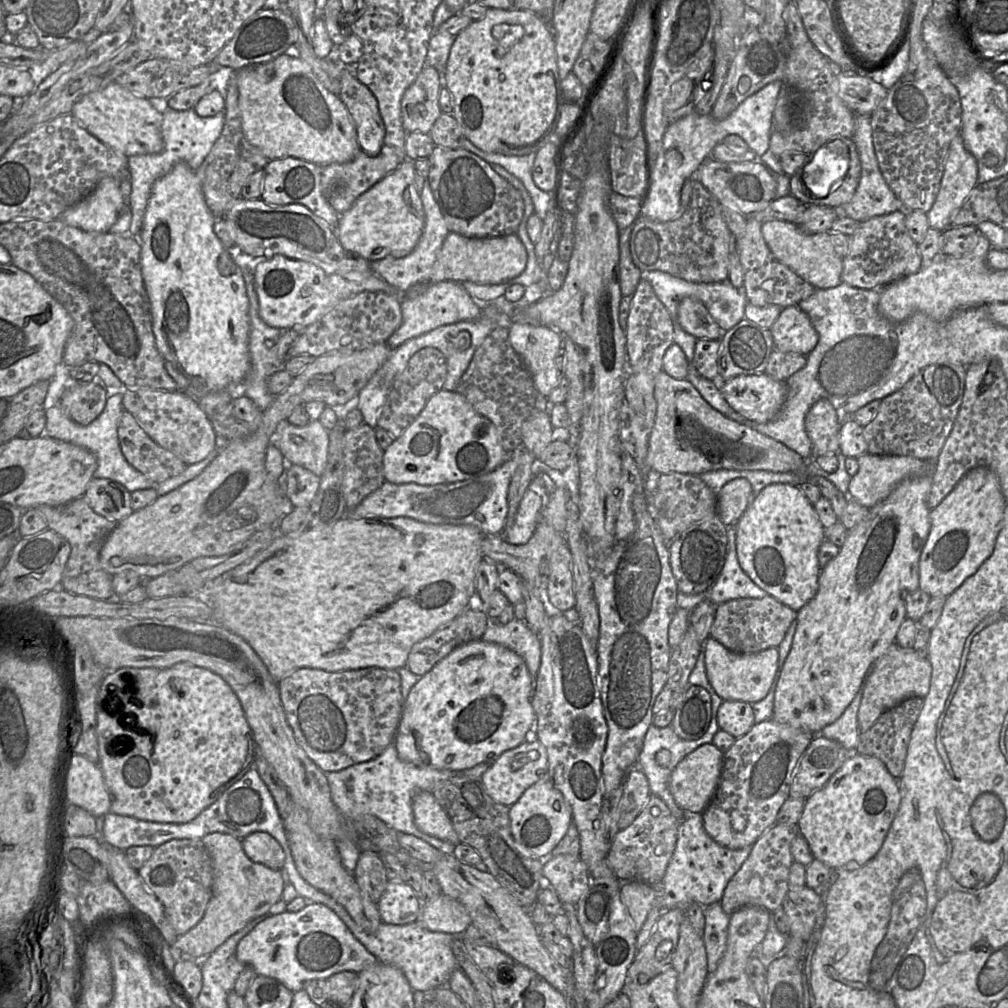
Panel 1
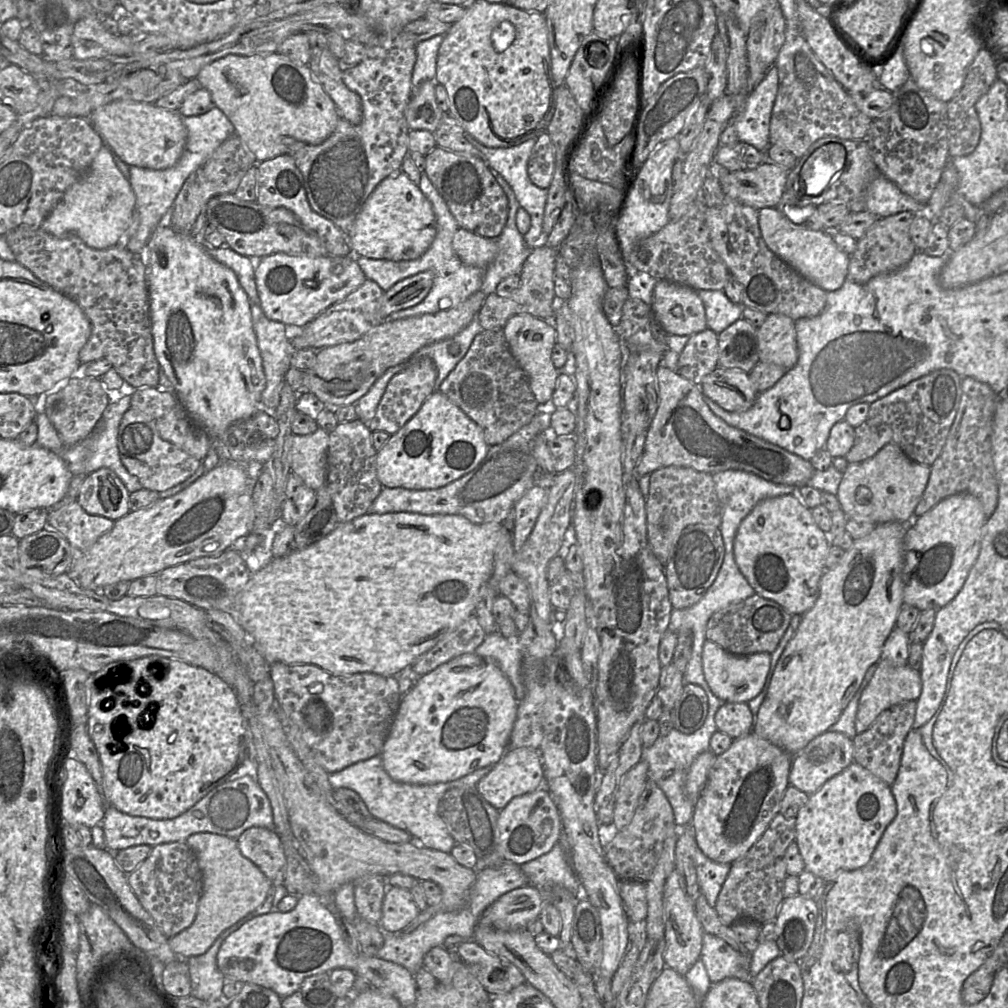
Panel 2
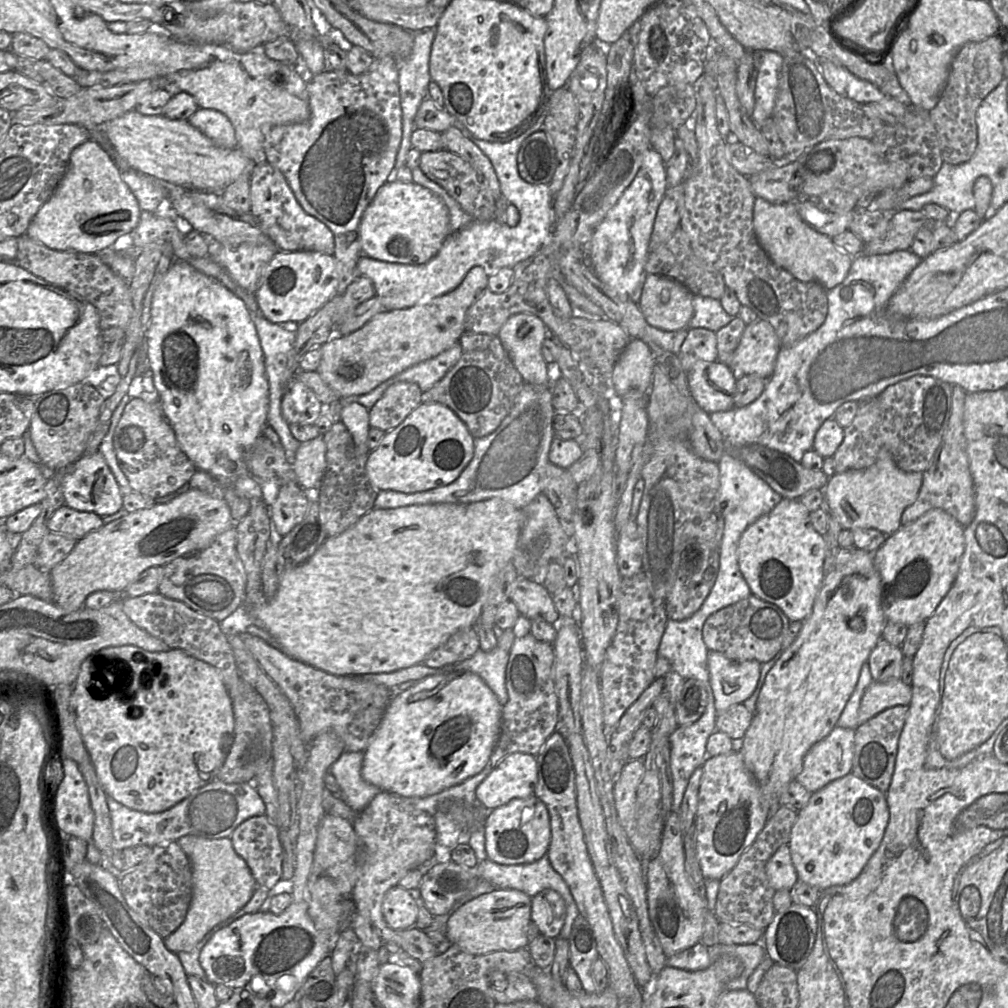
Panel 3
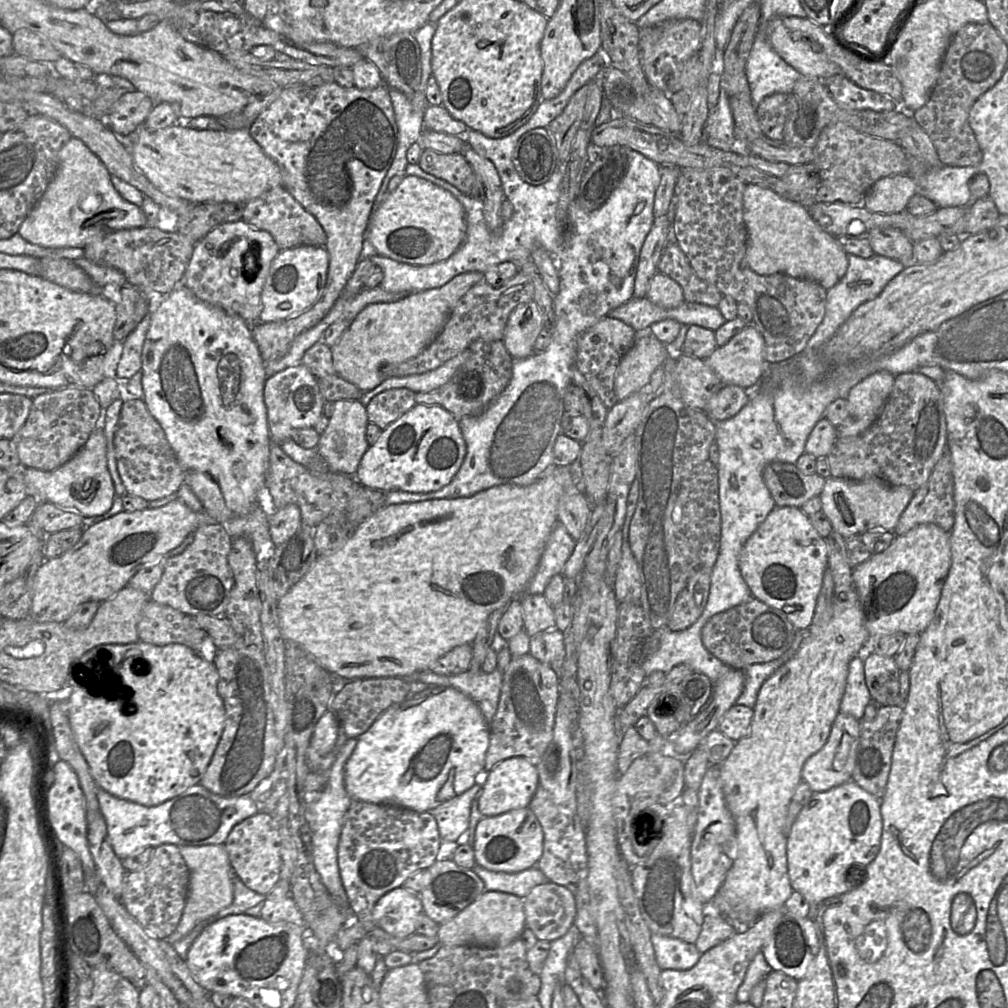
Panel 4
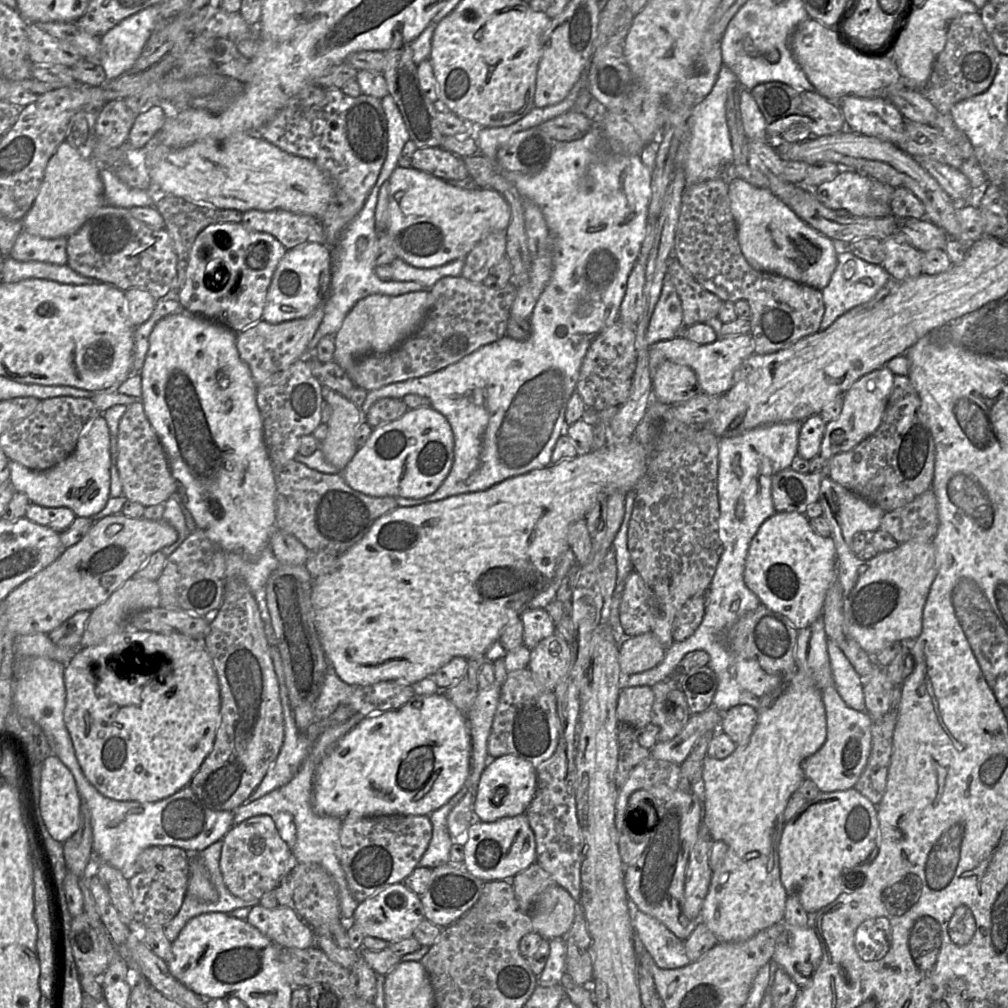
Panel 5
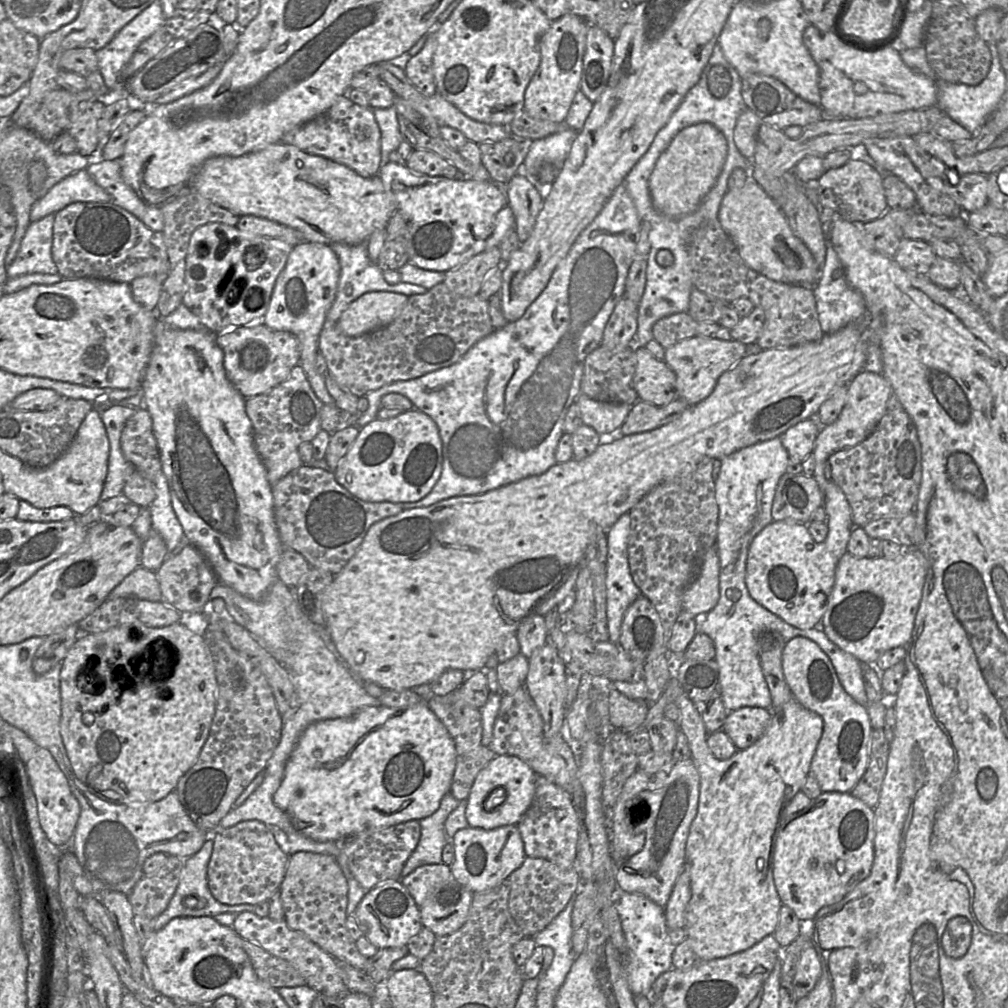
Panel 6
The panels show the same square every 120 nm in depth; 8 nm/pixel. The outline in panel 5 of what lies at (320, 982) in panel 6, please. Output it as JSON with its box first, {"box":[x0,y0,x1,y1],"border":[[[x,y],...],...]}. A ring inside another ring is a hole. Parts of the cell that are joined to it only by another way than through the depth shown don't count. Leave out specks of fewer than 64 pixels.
{"box":[246,904,315,949],"border":[[[258,904],[251,907],[246,921],[282,947],[305,949],[315,945],[312,928],[291,906],[268,909]]]}

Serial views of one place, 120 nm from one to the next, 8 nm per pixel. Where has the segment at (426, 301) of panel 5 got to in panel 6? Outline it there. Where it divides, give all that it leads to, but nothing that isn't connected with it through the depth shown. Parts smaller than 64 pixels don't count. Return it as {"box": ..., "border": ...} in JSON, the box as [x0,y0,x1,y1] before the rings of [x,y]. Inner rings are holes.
{"box":[338,291,408,337],"border":[[[388,291],[367,292],[353,301],[338,320],[338,328],[347,336],[358,337],[392,323],[405,307],[408,296]]]}

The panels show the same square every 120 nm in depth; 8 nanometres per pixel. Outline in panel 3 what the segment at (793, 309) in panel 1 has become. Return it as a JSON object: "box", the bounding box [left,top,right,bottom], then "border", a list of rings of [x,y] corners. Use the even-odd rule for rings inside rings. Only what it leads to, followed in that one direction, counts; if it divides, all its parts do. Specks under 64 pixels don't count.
{"box":[730,320,780,380],"border":[[[764,320],[746,325],[730,368],[738,375],[756,375],[768,380],[773,374],[780,342],[774,328]]]}

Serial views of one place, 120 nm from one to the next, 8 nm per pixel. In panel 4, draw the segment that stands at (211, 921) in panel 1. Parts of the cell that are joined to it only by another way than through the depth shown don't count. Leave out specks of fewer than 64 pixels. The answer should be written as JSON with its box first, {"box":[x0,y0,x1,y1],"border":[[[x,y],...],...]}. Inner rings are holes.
{"box":[165,844,235,944],"border":[[[223,844],[201,846],[178,846],[189,871],[188,891],[180,921],[175,930],[165,939],[170,944],[185,937],[201,921],[217,914],[233,901],[231,873],[235,873],[229,854]]]}

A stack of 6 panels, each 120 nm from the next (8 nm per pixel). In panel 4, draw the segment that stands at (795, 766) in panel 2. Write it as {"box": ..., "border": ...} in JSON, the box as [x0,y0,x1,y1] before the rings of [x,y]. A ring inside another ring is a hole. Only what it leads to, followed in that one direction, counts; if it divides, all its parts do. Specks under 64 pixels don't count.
{"box":[802,712,861,793],"border":[[[838,712],[825,745],[815,754],[810,756],[802,768],[802,781],[806,782],[814,793],[826,792],[851,780],[855,767],[857,749],[860,742],[861,723],[853,716]]]}

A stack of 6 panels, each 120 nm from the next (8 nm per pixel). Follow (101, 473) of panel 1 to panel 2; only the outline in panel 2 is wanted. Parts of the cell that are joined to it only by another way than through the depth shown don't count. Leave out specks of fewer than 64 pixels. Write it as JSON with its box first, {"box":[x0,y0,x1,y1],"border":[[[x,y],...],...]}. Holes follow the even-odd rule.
{"box":[35,395,142,494],"border":[[[128,395],[121,397],[116,402],[108,403],[102,417],[99,419],[90,434],[82,441],[72,446],[67,446],[62,442],[57,430],[50,422],[47,415],[44,412],[40,412],[35,419],[38,430],[36,444],[60,456],[66,462],[72,475],[86,474],[87,476],[100,468],[108,468],[112,470],[131,494],[142,489],[142,485],[138,478],[130,474],[122,464],[117,447],[119,425],[124,413],[130,407],[131,396]]]}

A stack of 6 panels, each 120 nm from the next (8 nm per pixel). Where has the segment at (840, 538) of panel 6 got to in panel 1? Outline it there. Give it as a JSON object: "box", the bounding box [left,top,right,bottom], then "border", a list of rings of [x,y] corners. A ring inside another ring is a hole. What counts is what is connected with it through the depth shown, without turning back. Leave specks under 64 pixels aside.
{"box":[736,485,825,612],"border":[[[768,485],[749,503],[736,524],[739,565],[768,595],[798,612],[818,591],[818,550],[825,541],[824,529],[813,504],[798,486]]]}

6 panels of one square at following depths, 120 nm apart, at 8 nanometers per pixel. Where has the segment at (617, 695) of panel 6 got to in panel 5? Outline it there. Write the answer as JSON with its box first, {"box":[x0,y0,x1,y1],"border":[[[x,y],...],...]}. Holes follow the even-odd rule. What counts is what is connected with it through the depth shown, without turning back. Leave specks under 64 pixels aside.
{"box":[616,686,655,728],"border":[[[649,686],[623,687],[620,690],[616,715],[620,723],[642,728],[651,722],[655,694]]]}

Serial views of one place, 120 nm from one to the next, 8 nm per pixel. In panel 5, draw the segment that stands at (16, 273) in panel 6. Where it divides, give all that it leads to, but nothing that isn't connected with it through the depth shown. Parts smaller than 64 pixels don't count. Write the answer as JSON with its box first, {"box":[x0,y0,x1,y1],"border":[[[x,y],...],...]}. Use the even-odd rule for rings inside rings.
{"box":[10,232,67,265],"border":[[[21,232],[12,248],[10,257],[21,262],[37,261],[57,265],[67,263],[67,238],[41,238]]]}

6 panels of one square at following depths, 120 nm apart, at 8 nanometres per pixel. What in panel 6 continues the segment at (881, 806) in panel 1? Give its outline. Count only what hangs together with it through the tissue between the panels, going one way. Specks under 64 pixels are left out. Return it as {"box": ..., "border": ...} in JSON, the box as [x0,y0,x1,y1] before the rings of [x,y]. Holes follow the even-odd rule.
{"box":[773,792,874,924],"border":[[[822,792],[816,799],[811,800],[806,808],[791,816],[785,817],[779,828],[773,857],[773,880],[782,905],[791,908],[798,919],[803,922],[803,924],[807,924],[814,919],[819,910],[841,901],[853,888],[869,875],[874,860],[874,838],[874,810],[858,798],[854,797],[851,793]]]}

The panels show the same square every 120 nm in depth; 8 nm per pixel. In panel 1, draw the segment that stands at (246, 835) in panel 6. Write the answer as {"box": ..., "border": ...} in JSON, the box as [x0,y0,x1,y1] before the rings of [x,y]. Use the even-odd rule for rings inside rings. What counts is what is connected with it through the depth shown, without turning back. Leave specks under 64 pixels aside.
{"box":[242,831,285,870],"border":[[[256,831],[242,840],[245,854],[253,862],[271,869],[282,870],[285,853],[279,842],[269,833]]]}

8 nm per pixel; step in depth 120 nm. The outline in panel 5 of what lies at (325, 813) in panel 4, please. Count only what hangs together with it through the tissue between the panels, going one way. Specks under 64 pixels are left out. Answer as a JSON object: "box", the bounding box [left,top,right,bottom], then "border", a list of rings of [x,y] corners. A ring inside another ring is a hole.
{"box":[234,756,359,924],"border":[[[308,756],[293,778],[285,785],[267,793],[266,795],[238,807],[234,813],[234,824],[258,815],[273,816],[279,812],[288,812],[292,815],[296,838],[292,853],[297,862],[315,864],[323,867],[335,880],[338,887],[340,914],[345,924],[351,923],[359,902],[353,897],[348,887],[345,872],[341,865],[340,830],[342,818],[319,814],[313,806],[313,781],[315,771],[321,762],[321,757]]]}

